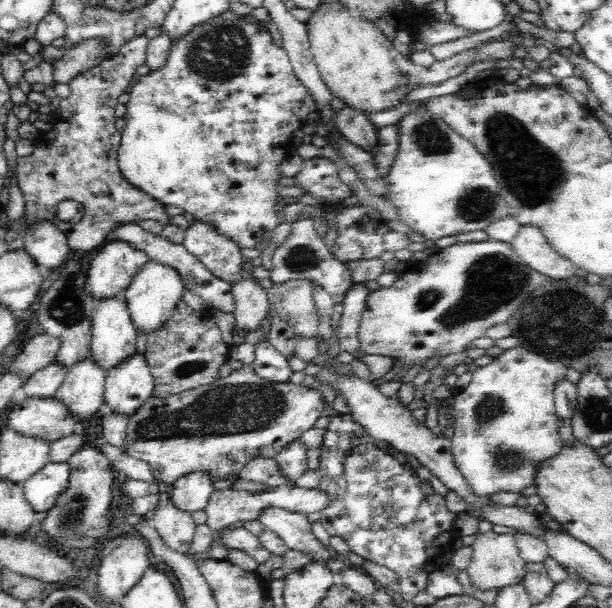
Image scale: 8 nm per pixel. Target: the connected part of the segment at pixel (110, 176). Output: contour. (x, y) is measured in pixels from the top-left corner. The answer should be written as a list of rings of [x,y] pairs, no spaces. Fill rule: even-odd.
[[[145,35],[131,38],[126,44],[119,47],[114,56],[105,57],[87,72],[76,76],[70,81],[71,94],[60,100],[59,111],[53,117],[51,126],[42,127],[42,134],[34,141],[34,151],[28,157],[17,157],[16,176],[19,187],[25,197],[24,216],[18,221],[24,228],[38,221],[56,223],[68,238],[69,250],[73,255],[84,255],[95,252],[104,245],[106,237],[120,225],[140,223],[142,221],[160,221],[161,225],[170,225],[170,217],[164,211],[164,205],[157,203],[146,192],[134,187],[124,179],[124,174],[118,165],[121,133],[116,129],[117,117],[114,108],[118,105],[118,97],[126,91],[130,81],[137,78],[136,69],[145,63],[145,55],[149,39]],[[60,201],[78,201],[84,207],[84,215],[76,224],[65,224],[57,218],[56,207]]]

